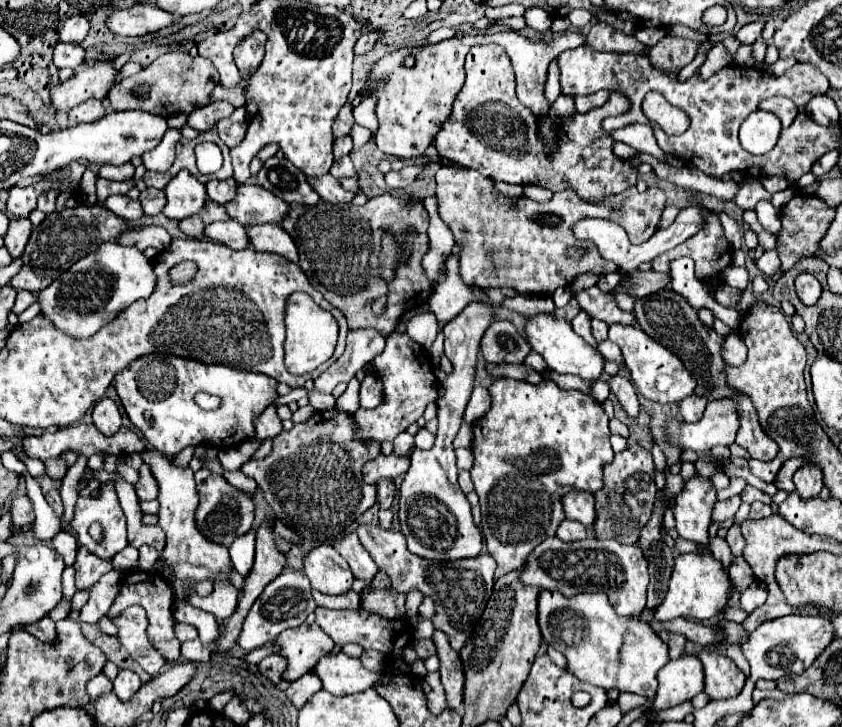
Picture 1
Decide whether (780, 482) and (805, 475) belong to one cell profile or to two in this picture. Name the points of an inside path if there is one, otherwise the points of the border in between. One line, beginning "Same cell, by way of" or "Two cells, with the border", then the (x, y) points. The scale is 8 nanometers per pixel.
Two cells, with the border (795, 491), (796, 485), (792, 480), (792, 476), (794, 476), (794, 472), (802, 464), (808, 463)

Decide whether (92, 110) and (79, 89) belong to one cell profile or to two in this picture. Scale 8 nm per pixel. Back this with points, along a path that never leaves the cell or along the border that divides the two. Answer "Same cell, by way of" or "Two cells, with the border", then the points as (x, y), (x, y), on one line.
Two cells, with the border (68, 113), (72, 111), (72, 108), (75, 108), (76, 106), (79, 106), (80, 104), (87, 102), (88, 100), (96, 99), (102, 101)

